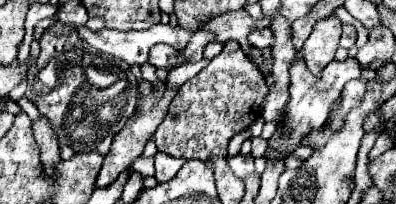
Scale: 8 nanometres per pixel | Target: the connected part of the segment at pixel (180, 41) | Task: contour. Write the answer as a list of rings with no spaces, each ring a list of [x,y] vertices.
[[[157,22],[151,28],[139,30],[139,32],[137,30],[119,32],[119,30],[107,30],[107,28],[99,32],[91,32],[87,26],[77,26],[77,30],[79,30],[79,36],[95,50],[111,54],[127,64],[139,64],[139,66],[147,62],[147,54],[155,44],[163,42],[177,50],[183,50],[193,36],[193,32],[185,32],[185,28],[179,28],[179,26],[171,28],[169,24],[163,24],[163,22]]]

